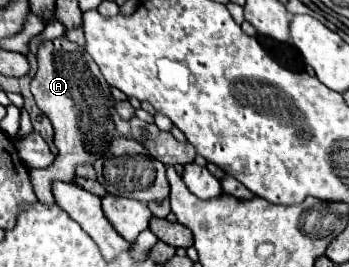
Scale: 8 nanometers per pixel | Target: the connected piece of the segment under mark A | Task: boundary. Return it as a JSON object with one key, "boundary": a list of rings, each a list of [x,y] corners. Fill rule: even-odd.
{"boundary":[[[67,38],[47,40],[37,46],[37,56],[39,68],[31,82],[31,90],[37,108],[51,120],[55,128],[55,146],[59,150],[59,156],[49,168],[29,170],[29,178],[37,200],[49,206],[55,204],[51,182],[73,182],[75,166],[81,162],[93,164],[97,158],[103,158],[105,150],[109,148],[109,142],[117,136],[113,124],[115,100],[103,74],[99,74],[97,64],[79,44],[73,44]]]}

